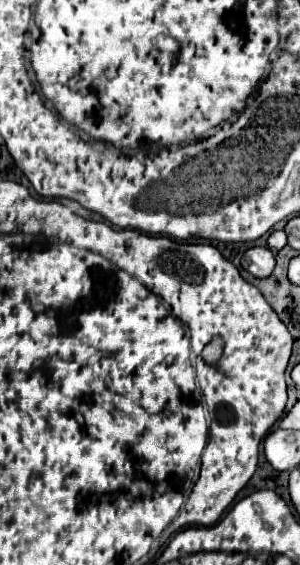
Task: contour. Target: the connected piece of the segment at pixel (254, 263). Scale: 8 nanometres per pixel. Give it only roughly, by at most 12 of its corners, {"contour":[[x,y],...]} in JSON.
{"contour":[[252,247],[242,255],[242,267],[254,277],[268,277],[274,253]]}

